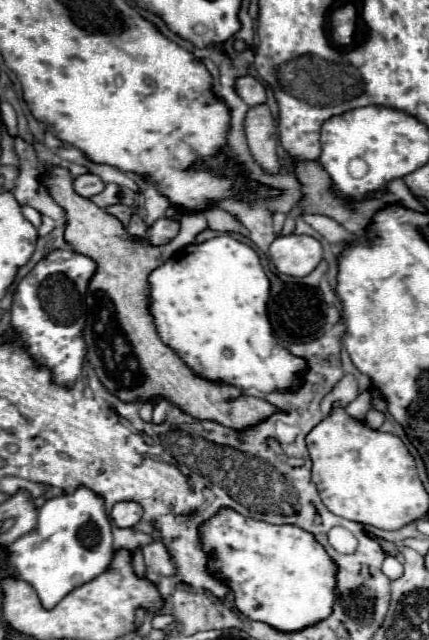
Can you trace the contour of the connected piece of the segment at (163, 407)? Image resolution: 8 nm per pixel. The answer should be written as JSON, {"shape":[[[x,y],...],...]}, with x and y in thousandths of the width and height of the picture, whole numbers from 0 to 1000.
{"shape":[[[366,627],[361,639],[357,639],[357,661],[361,661],[361,664],[375,664],[375,661],[385,658],[385,652],[389,652],[394,639],[399,639],[394,627]]]}

